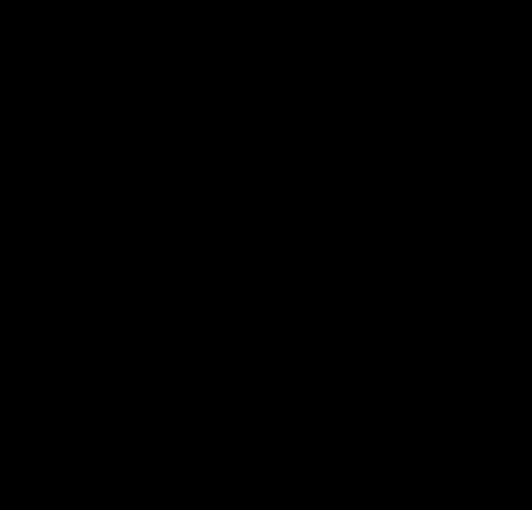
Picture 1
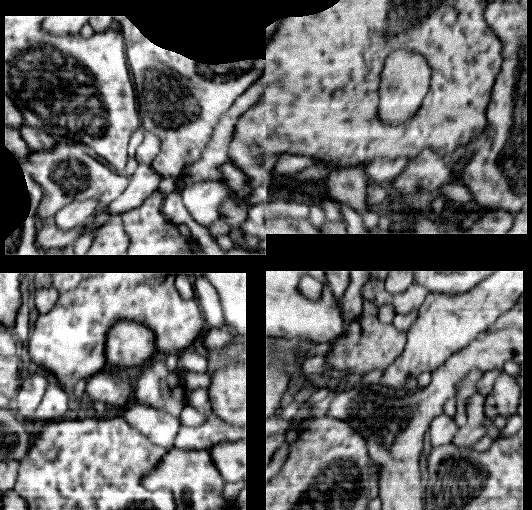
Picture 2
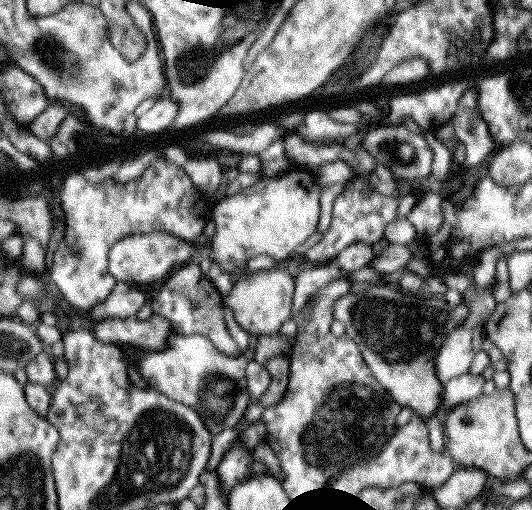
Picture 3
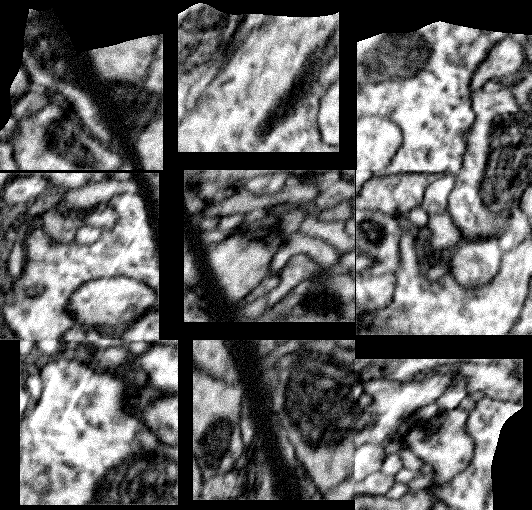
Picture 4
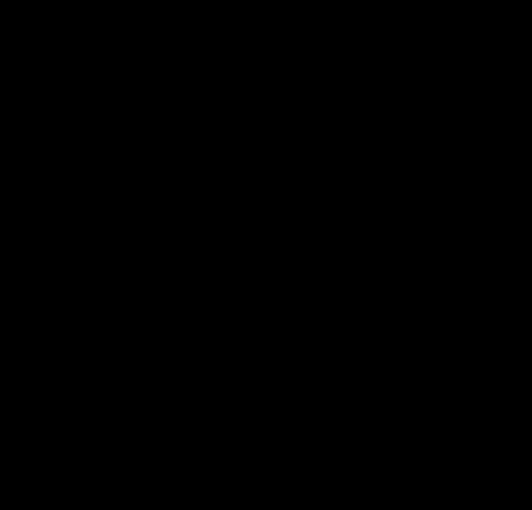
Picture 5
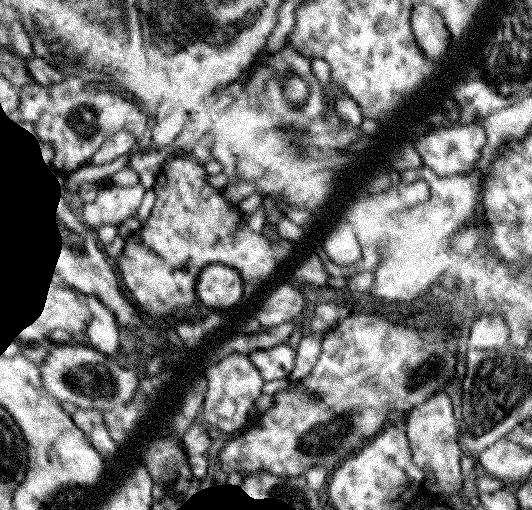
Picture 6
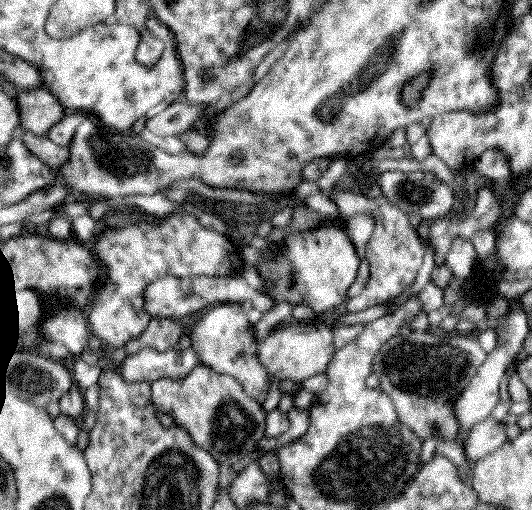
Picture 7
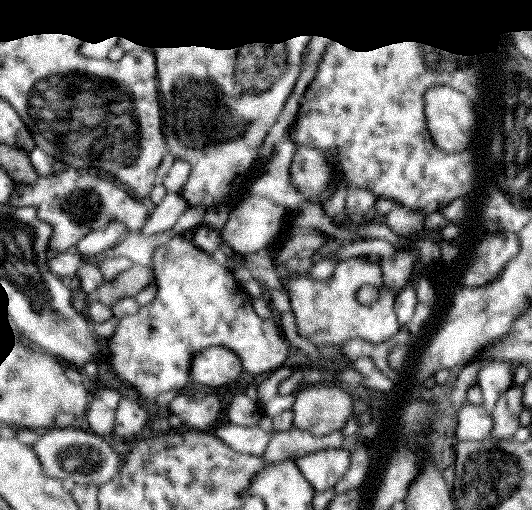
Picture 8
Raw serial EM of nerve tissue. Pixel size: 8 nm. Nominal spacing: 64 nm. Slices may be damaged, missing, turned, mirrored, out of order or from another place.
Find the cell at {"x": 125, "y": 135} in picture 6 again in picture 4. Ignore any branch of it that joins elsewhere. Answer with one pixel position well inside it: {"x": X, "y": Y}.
{"x": 19, "y": 191}

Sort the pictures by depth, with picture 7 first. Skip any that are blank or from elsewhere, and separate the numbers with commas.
7, 3, 4, 2, 8, 6

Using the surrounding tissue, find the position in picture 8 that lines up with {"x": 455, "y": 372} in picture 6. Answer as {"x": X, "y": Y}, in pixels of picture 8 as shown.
{"x": 448, "y": 462}

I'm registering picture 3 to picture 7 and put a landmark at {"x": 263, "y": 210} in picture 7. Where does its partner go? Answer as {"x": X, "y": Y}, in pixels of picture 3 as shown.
{"x": 232, "y": 158}

